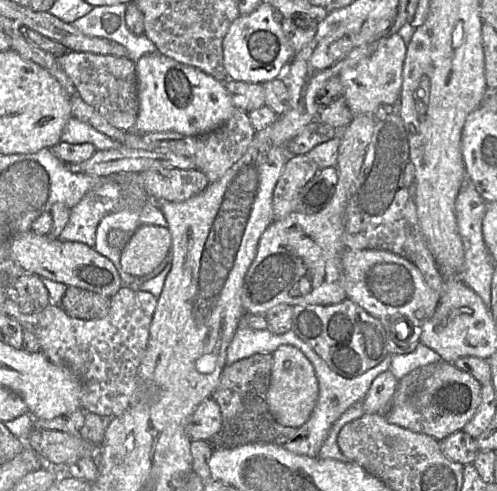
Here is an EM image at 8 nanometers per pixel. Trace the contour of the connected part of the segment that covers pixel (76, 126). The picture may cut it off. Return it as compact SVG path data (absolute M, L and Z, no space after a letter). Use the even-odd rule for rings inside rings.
M71 118L63 128L61 142L69 144L92 144L97 151L107 151L121 146L120 143L96 130L87 123Z

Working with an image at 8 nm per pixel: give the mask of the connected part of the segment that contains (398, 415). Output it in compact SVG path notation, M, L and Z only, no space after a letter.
M441 360L414 370L399 380L385 418L391 424L441 441L461 431L474 416L481 403L481 387L472 375Z

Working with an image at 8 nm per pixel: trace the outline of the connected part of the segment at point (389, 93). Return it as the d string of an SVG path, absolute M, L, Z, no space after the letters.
M395 33L382 40L369 55L359 59L356 64L341 69L337 77L343 86L347 106L354 116L374 116L374 112L382 105L397 105L406 52L404 40L399 33Z

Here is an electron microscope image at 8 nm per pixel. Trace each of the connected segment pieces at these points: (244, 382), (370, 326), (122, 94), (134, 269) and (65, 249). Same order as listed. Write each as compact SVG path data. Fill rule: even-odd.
M257 353L224 368L211 396L220 407L222 414L221 428L208 441L213 451L252 443L272 443L283 446L293 440L298 428L279 424L269 408L267 394L272 365L272 354Z
M350 299L334 305L293 306L292 330L332 371L347 379L377 366L388 354L382 323Z
M70 52L55 58L57 66L72 82L77 94L115 128L131 132L138 116L136 64L127 58Z
M140 226L120 252L122 270L132 276L150 275L170 255L171 234L167 227Z
M31 229L11 239L9 251L12 259L26 273L63 283L68 287L77 287L112 298L122 286L113 263L93 248L80 242L62 242L58 238L37 235Z

